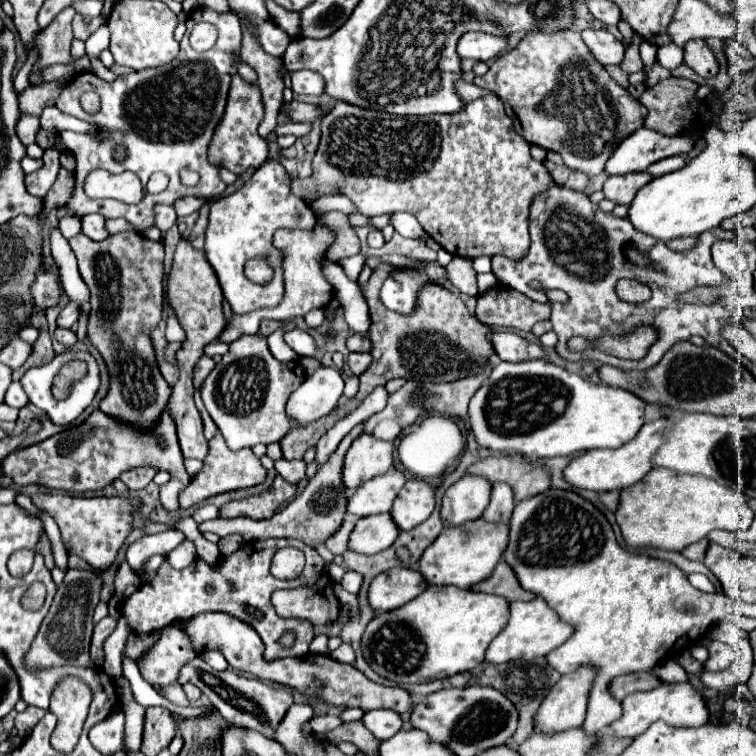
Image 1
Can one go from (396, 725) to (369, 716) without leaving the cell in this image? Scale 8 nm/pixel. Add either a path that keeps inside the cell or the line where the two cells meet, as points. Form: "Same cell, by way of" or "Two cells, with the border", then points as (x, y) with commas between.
Same cell, by way of (384, 717)

